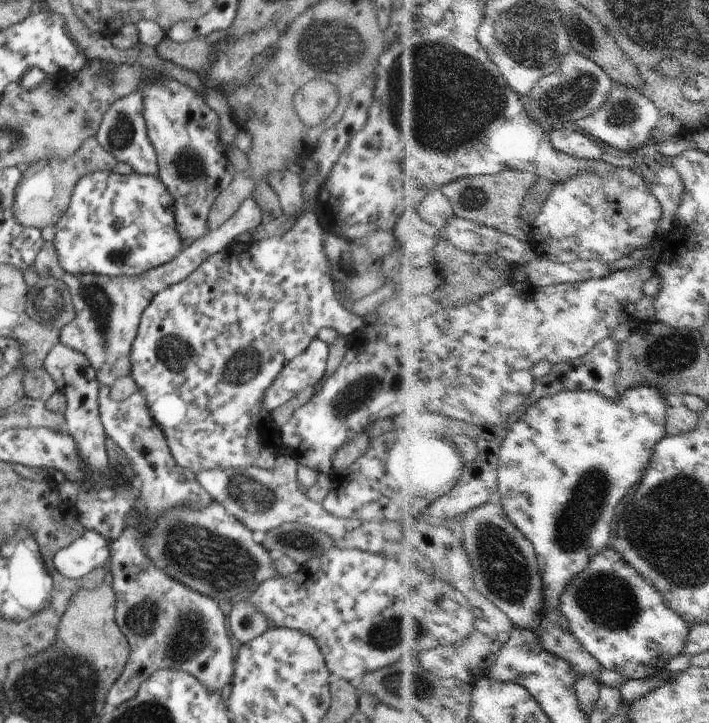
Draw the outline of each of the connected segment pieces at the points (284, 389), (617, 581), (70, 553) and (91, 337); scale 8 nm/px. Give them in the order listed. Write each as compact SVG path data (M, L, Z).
M314 338L306 350L287 362L272 384L264 391L262 406L267 411L290 400L298 391L314 385L326 372L327 344Z
M613 546L608 547L602 554L593 558L593 564L577 577L563 597L563 610L566 620L569 622L572 632L585 644L585 647L602 663L606 670L612 670L625 675L629 679L645 679L659 672L662 672L676 657L685 652L689 644L691 626L685 618L682 618L671 606L666 604L664 595L657 586L648 582L639 570L629 562L626 562L624 555L618 552Z
M94 529L87 530L81 537L60 549L58 554L55 554L55 569L69 579L78 579L103 564L106 566L106 561L111 554L110 546L110 540L103 537L103 534Z
M248 198L220 229L193 240L170 262L137 277L66 273L60 264L54 242L45 241L32 268L39 276L52 274L61 279L70 291L76 311L75 319L61 328L60 343L84 354L94 367L99 384L108 386L109 390L117 378L131 374L131 344L137 335L142 313L153 298L166 287L190 276L207 258L234 244L237 236L249 231L255 233L261 225L260 207L254 199Z

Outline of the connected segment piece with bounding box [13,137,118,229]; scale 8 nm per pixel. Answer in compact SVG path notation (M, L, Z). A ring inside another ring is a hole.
M95 137L86 139L76 154L65 161L40 161L26 166L21 176L20 186L15 196L15 217L25 227L42 229L45 226L54 226L68 210L73 193L74 184L78 179L92 171L111 171L117 158L98 144Z

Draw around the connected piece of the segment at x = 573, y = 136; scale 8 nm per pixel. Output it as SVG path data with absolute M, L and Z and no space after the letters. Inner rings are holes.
M554 127L550 131L553 145L562 152L581 159L600 159L604 150L594 137L584 135L576 127Z

